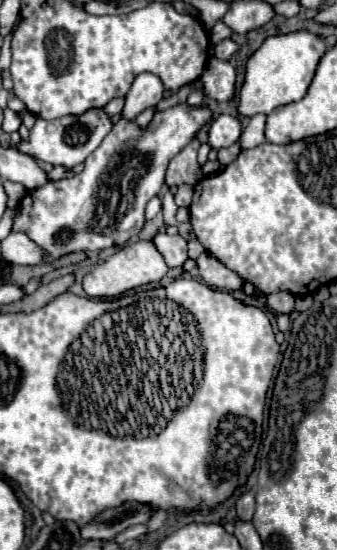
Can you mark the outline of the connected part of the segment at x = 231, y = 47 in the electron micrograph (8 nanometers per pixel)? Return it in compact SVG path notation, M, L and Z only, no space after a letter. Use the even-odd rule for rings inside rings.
M224 39L224 41L220 41L220 43L216 45L214 57L216 57L216 59L222 59L222 61L228 61L236 51L238 51L238 43L236 43L234 39Z

